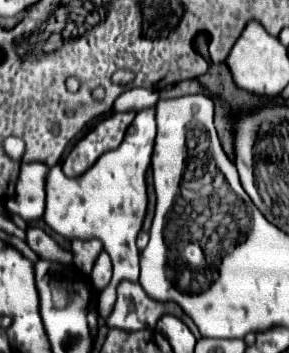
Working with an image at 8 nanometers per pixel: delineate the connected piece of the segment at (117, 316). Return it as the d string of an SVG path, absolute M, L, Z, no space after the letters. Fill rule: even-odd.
M123 280L117 286L117 302L107 318L109 328L125 328L127 332L155 328L161 314L183 316L181 308L173 302L153 302L139 284Z

